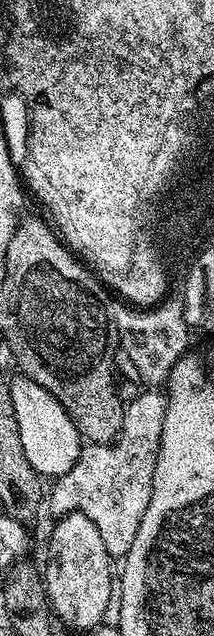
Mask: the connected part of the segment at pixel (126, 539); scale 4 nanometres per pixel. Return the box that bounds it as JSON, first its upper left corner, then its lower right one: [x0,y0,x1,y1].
[49,387,167,559]

